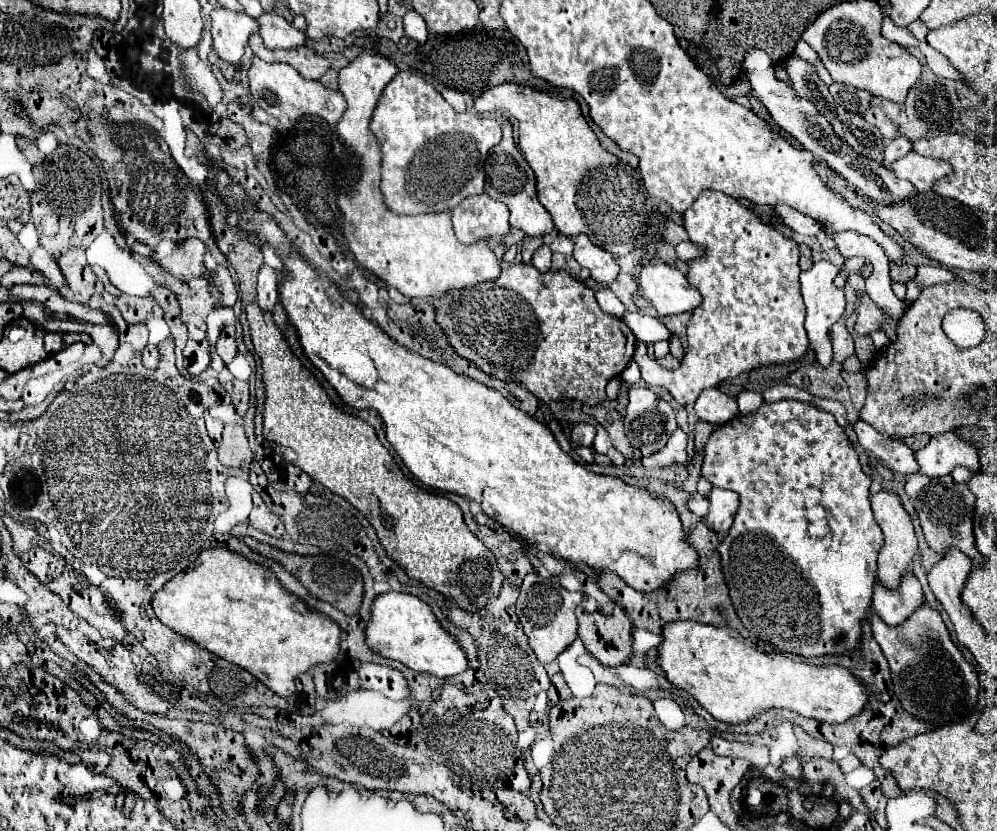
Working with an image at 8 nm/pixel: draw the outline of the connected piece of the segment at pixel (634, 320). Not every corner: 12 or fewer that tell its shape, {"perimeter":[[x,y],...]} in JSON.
{"perimeter":[[630,313],[624,317],[636,339],[668,341],[670,331],[658,319]]}

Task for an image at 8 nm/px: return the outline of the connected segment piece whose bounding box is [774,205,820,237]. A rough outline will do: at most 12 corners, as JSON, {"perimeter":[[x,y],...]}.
{"perimeter":[[774,209],[784,225],[800,235],[814,237],[820,225],[812,217],[790,209]]}

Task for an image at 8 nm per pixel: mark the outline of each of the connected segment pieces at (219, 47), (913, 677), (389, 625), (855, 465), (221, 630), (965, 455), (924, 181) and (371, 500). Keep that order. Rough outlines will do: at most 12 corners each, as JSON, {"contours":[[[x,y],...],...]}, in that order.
{"contours":[[[224,7],[210,13],[214,51],[238,65],[258,21]],[[928,603],[906,625],[870,617],[902,707],[952,725],[976,669]],[[374,599],[366,645],[416,673],[446,679],[466,655],[424,601]],[[734,415],[702,477],[742,625],[850,653],[882,531],[834,415]],[[222,547],[152,595],[172,631],[280,697],[340,629]],[[954,433],[916,451],[920,473],[948,475],[956,465],[980,467],[976,447]],[[910,151],[892,163],[900,179],[916,191],[932,189],[938,177],[952,173],[946,161]],[[256,301],[262,435],[344,497],[410,579],[478,613],[500,595],[460,507],[400,471]]]}

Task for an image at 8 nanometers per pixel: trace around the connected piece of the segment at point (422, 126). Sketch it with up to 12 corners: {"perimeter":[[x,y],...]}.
{"perimeter":[[398,71],[370,119],[398,215],[484,193],[496,119]]}

